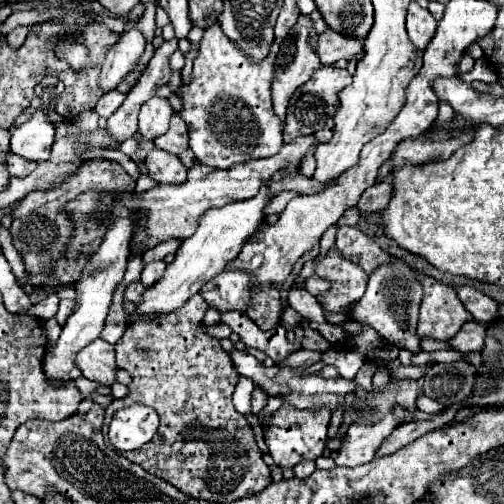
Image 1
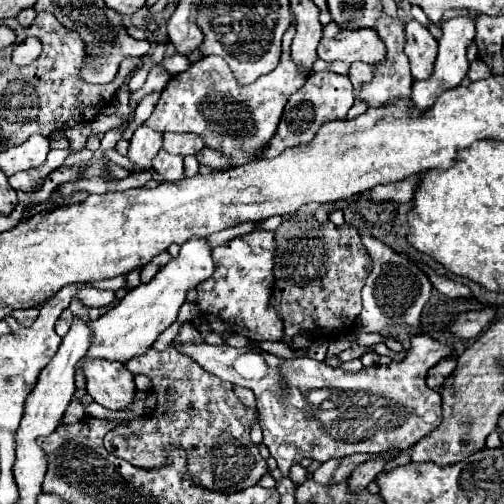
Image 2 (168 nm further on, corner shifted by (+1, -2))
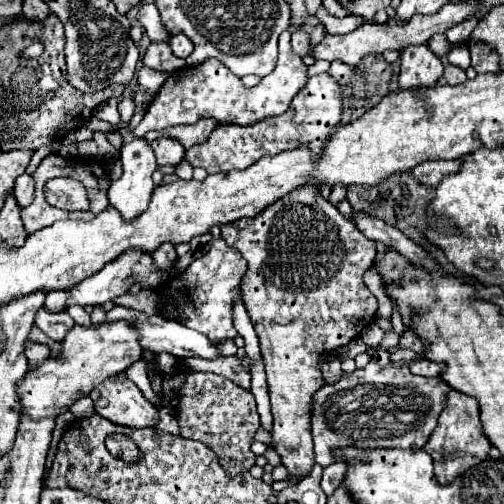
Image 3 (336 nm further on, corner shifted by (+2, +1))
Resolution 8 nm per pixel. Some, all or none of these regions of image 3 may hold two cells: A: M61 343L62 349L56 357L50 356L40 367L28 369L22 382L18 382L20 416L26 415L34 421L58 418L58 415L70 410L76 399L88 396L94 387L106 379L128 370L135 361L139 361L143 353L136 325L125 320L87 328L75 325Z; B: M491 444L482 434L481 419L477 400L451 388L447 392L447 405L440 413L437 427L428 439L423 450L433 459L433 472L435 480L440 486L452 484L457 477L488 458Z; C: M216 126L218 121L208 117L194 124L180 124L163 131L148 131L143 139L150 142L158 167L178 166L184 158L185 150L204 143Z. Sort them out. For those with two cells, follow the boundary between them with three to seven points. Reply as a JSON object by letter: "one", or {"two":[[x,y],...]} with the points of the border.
{"A":"one","B":"one","C":{"two":[[150,142],[164,135],[174,138],[185,149]]}}

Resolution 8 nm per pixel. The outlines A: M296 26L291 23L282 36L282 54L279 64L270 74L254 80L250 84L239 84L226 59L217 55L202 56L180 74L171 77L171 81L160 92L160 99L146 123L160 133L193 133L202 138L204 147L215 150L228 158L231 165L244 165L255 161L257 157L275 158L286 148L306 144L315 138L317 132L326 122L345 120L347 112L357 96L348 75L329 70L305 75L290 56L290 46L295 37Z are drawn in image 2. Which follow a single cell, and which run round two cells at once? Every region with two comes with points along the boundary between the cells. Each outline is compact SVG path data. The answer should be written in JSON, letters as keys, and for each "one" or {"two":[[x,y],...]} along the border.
{"A":{"two":[[307,75],[305,81],[288,98],[276,130],[262,150],[261,155]]}}

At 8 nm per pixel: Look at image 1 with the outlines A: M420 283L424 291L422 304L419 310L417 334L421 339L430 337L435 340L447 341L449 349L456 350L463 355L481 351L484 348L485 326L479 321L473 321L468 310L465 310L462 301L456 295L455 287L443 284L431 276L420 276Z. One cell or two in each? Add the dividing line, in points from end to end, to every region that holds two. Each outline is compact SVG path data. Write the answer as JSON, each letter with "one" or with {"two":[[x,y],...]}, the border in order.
{"A":{"two":[[472,321],[466,321],[450,339],[446,340]]}}

